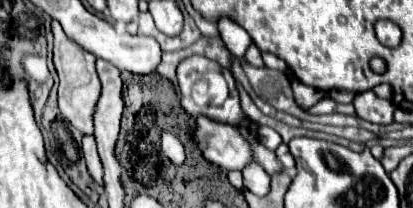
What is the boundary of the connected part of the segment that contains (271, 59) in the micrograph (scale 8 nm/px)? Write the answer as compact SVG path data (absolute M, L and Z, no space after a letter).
M263 53L262 58L265 66L267 66L268 68L279 70L280 72L286 71L286 69L288 68L287 64L274 54Z

